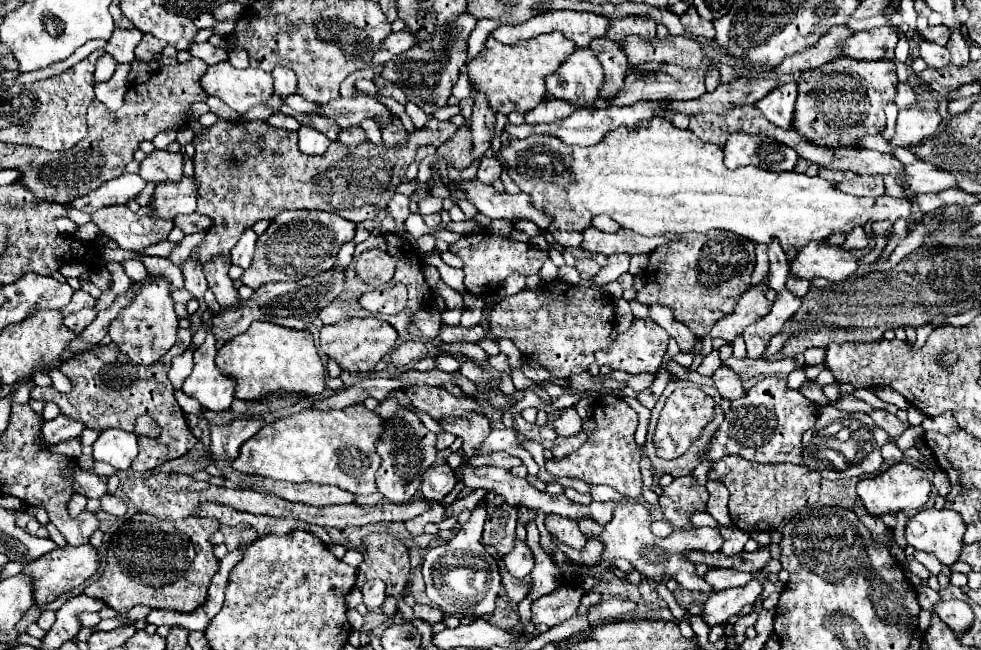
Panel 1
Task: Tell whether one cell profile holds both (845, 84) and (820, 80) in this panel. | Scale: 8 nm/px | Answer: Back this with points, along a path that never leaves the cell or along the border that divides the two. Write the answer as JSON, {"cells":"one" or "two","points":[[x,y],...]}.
{"cells":"one","points":[[832,81]]}

